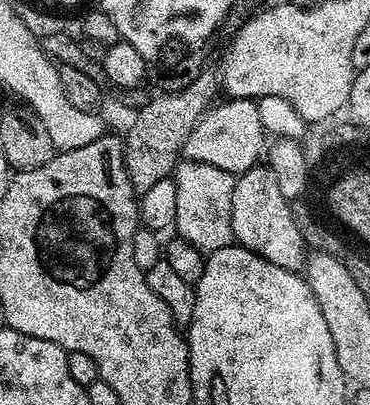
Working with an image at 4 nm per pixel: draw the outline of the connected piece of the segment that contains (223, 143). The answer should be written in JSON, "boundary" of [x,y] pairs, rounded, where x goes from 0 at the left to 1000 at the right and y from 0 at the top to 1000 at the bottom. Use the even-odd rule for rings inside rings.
{"boundary":[[[622,242],[603,252],[568,264],[524,311],[492,360],[492,388],[503,398],[576,405],[600,422],[643,435],[703,398],[716,365],[711,346],[722,331],[708,311],[692,244]]]}

